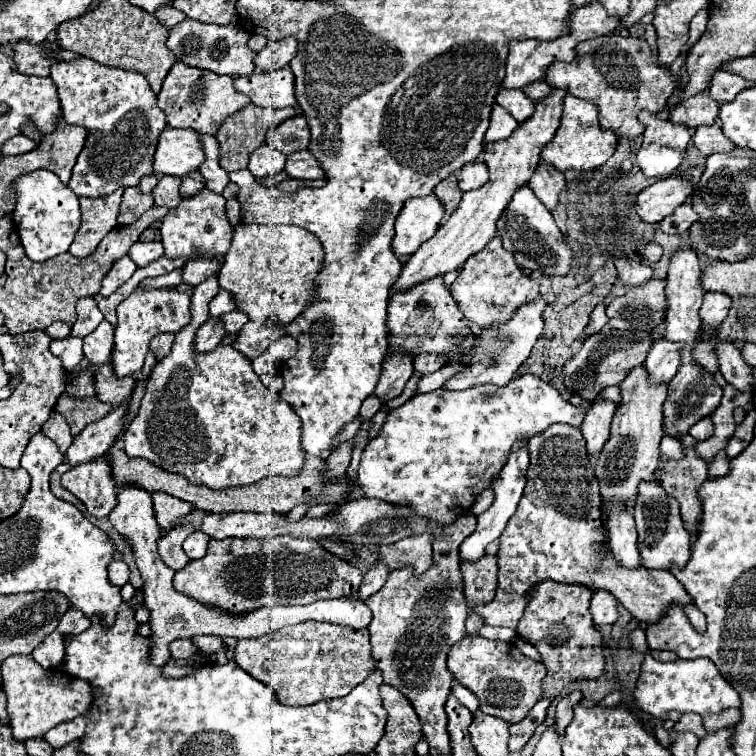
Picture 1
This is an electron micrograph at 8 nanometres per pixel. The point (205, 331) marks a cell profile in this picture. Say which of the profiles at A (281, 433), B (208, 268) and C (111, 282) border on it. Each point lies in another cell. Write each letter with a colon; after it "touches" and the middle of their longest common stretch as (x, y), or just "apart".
A: touches (195, 337)
B: apart
C: apart

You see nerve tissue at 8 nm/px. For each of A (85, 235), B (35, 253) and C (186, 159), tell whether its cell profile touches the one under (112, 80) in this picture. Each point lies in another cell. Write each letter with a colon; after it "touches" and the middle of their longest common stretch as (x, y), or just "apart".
A: touches (101, 195)
B: touches (72, 191)
C: touches (155, 149)

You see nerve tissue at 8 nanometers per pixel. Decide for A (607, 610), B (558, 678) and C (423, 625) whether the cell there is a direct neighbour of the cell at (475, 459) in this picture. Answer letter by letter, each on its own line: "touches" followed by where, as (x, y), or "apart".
A: apart
B: apart
C: touches (431, 546)

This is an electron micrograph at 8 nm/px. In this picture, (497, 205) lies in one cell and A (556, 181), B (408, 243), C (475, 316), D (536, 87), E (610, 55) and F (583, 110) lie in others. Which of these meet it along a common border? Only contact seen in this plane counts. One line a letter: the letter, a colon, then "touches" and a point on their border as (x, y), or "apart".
A: touches (533, 171)
B: touches (429, 238)
C: touches (478, 250)
D: touches (544, 96)
E: touches (561, 88)
F: touches (557, 127)

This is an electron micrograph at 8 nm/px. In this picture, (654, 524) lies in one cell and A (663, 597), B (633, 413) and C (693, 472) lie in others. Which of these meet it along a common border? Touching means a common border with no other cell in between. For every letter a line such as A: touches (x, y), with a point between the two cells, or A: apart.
A: touches (654, 568)
B: touches (637, 487)
C: touches (678, 507)

